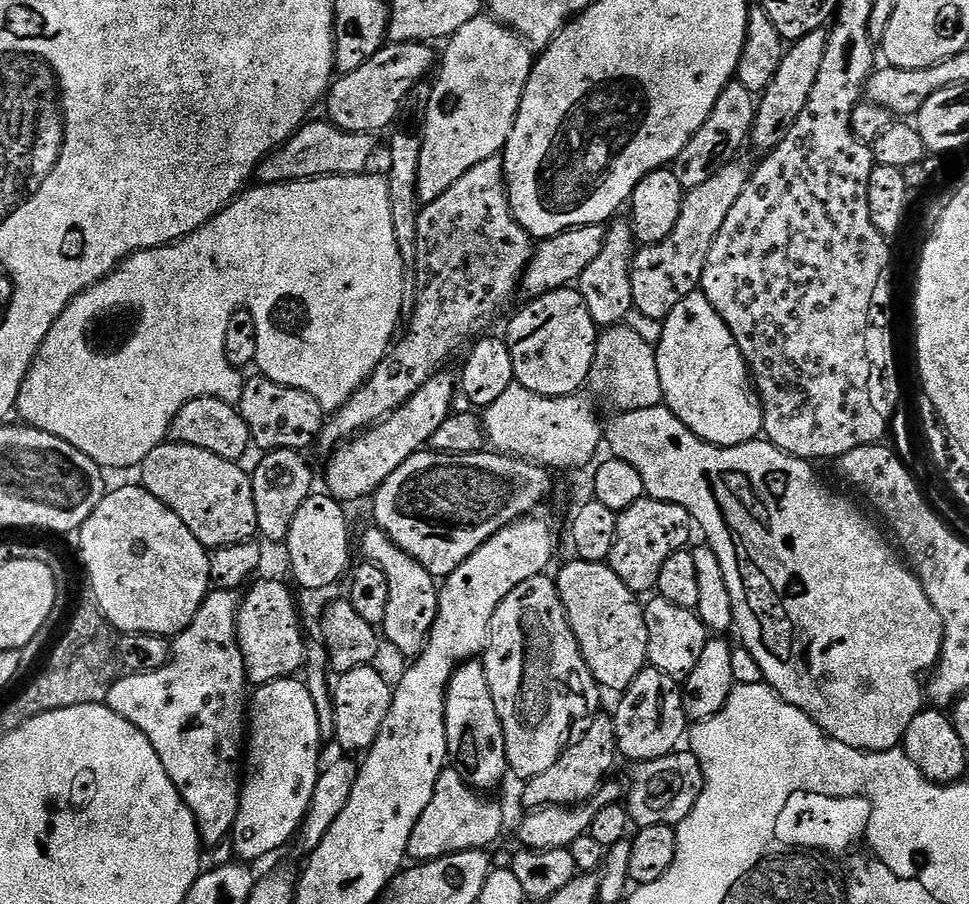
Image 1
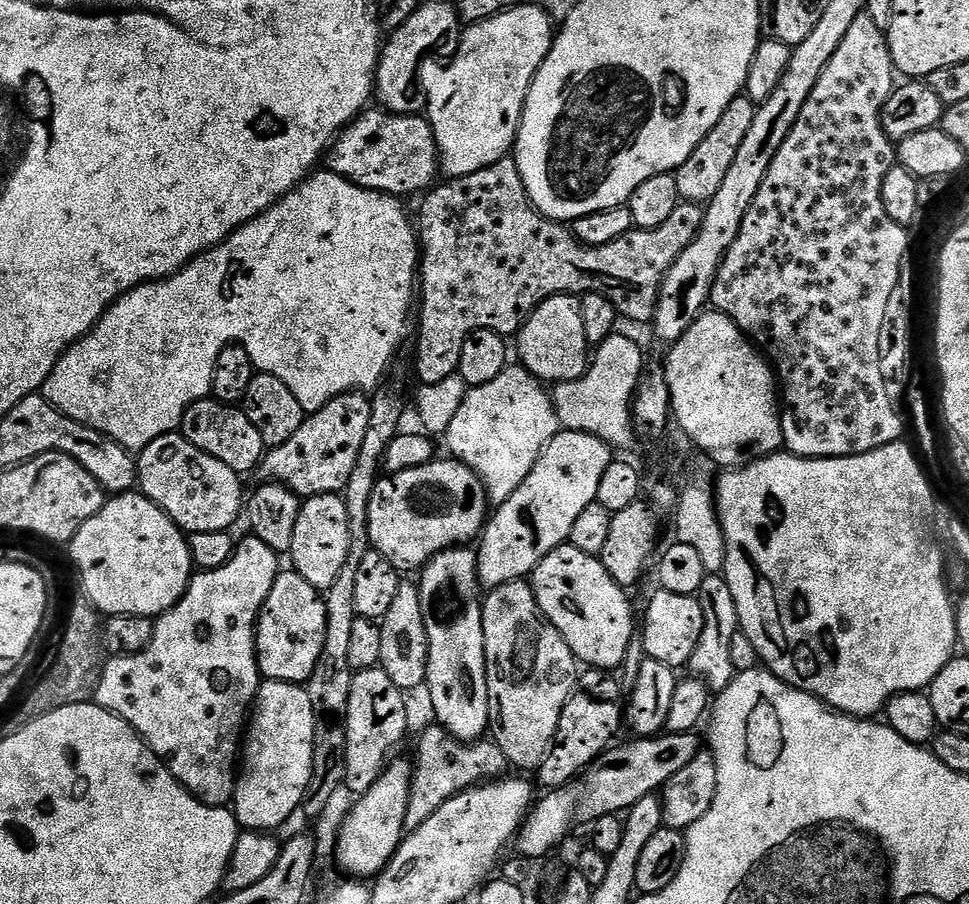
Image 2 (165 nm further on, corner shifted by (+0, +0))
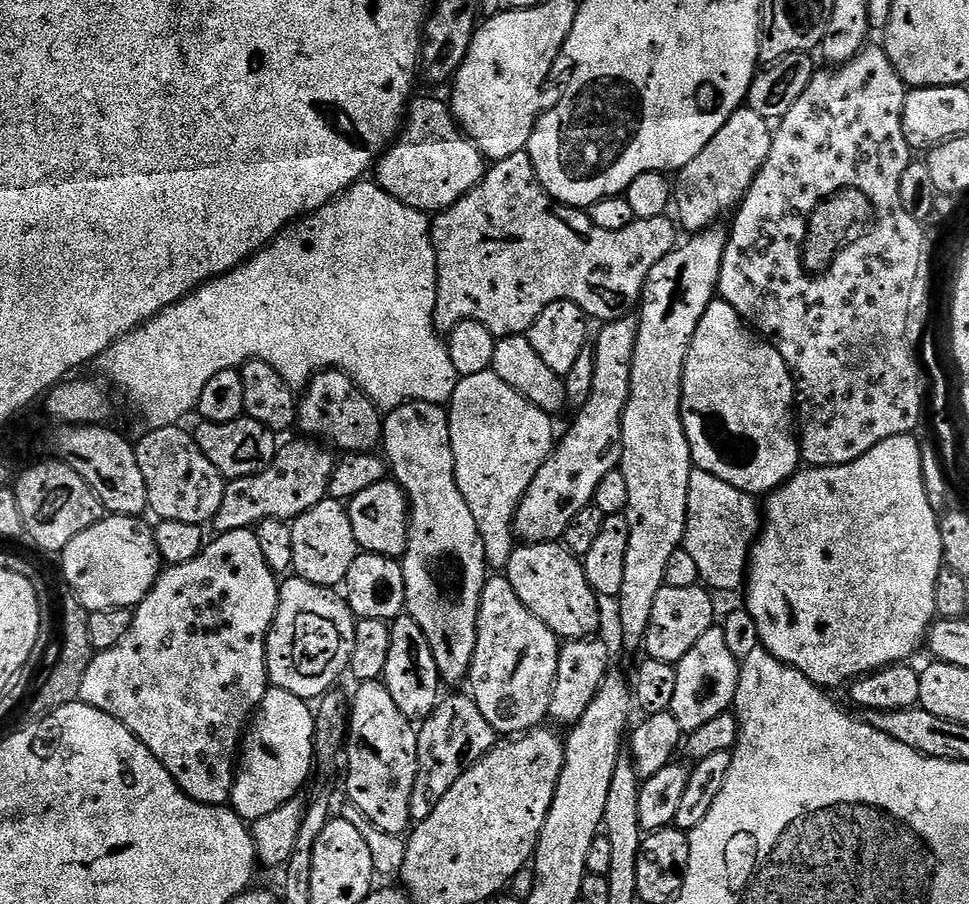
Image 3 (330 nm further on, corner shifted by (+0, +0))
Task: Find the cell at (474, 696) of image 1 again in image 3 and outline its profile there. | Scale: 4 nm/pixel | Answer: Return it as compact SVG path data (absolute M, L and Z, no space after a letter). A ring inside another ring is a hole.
M411 400L408 404L403 404L391 409L382 420L382 452L390 465L391 475L397 484L404 489L404 495L408 497L410 509L410 519L408 521L408 549L402 557L404 565L404 577L406 578L406 612L422 626L422 634L430 642L430 650L434 650L434 662L438 662L440 679L445 685L464 684L468 679L468 671L474 658L476 649L476 635L478 634L478 610L482 602L482 590L485 580L489 579L490 569L484 560L484 547L482 538L478 534L478 525L474 522L474 514L470 514L470 506L466 506L466 498L462 498L462 490L458 490L456 481L456 467L454 466L454 450L450 446L450 422L448 421L448 409L443 404L431 404L430 402L418 402Z

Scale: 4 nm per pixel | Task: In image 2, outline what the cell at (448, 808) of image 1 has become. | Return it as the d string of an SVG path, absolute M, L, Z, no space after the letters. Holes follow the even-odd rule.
M431 727L421 734L416 744L410 806L406 806L404 823L408 832L418 830L418 826L422 826L422 822L426 822L434 810L442 810L450 798L462 794L468 788L501 779L510 768L506 754L502 754L502 750L491 739L465 742L454 738L445 728Z

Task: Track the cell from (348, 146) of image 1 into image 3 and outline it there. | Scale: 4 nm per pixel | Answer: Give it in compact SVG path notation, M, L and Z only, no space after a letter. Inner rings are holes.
M417 95L409 103L402 127L387 152L374 165L374 180L386 194L398 198L406 206L425 214L445 212L484 179L486 161L473 140L468 139L457 124L451 107L432 96Z

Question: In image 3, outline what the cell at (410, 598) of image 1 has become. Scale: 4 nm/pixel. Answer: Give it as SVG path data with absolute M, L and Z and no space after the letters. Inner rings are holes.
M397 616L391 621L390 627L390 655L386 661L382 682L390 690L398 710L402 710L408 720L423 722L432 715L442 699L442 681L438 662L434 662L434 650L430 650L430 642L426 634L422 634L422 626L418 626L412 616Z

